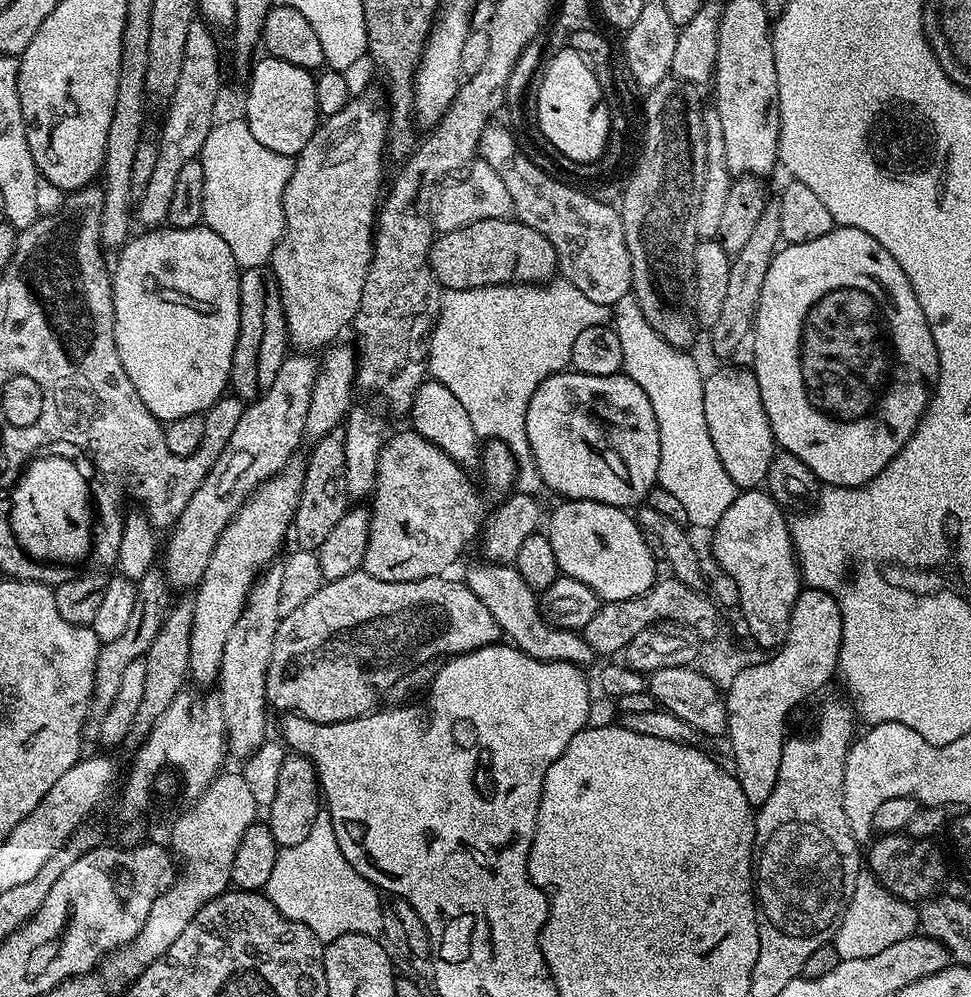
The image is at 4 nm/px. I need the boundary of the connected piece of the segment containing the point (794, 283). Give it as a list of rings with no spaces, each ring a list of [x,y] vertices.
[[[834,226],[829,232],[822,234],[822,238],[814,238],[814,242],[784,246],[777,251],[770,262],[770,270],[766,270],[766,282],[762,282],[762,294],[756,307],[751,344],[750,368],[757,376],[762,405],[772,427],[775,443],[783,451],[794,454],[794,458],[802,458],[802,462],[810,466],[810,470],[821,485],[834,488],[865,487],[900,453],[902,446],[906,446],[909,438],[916,433],[916,428],[920,425],[925,410],[928,409],[940,377],[940,363],[938,350],[934,346],[934,334],[930,334],[926,314],[922,314],[922,306],[918,306],[918,298],[910,286],[910,278],[906,278],[902,266],[894,262],[890,250],[886,250],[882,242],[870,238],[870,234],[857,228]]]

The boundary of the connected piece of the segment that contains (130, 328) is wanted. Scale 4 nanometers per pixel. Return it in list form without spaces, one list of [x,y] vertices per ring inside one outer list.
[[[161,226],[151,230],[141,231],[141,236],[133,235],[123,248],[119,249],[116,268],[111,273],[112,301],[114,302],[114,338],[118,346],[118,358],[122,358],[122,370],[126,370],[126,378],[134,382],[134,390],[138,390],[138,398],[161,422],[186,418],[207,413],[208,409],[225,395],[232,374],[232,359],[234,346],[238,342],[238,326],[240,325],[240,269],[234,262],[234,254],[230,254],[230,246],[214,234],[206,226],[194,228],[173,228]]]

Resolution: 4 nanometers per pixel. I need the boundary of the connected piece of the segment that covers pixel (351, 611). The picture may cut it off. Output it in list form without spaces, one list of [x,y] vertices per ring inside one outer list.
[[[363,570],[354,574],[346,574],[346,578],[327,581],[320,587],[318,594],[313,594],[303,606],[298,606],[294,614],[283,617],[278,626],[278,634],[274,638],[274,654],[270,654],[270,666],[266,670],[266,698],[273,709],[277,708],[277,713],[296,712],[302,718],[310,718],[319,724],[337,724],[347,720],[356,720],[359,716],[367,716],[387,697],[390,686],[398,682],[410,669],[418,667],[420,664],[431,664],[437,658],[451,658],[461,656],[467,652],[473,652],[479,648],[485,648],[497,643],[501,639],[502,633],[498,622],[494,622],[490,610],[486,610],[486,605],[478,599],[478,594],[470,590],[463,579],[448,580],[447,575],[431,576],[422,578],[414,582],[382,582],[382,578],[374,578],[369,572]]]

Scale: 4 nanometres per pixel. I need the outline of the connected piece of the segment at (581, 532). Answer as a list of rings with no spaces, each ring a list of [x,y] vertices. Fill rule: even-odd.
[[[564,500],[553,510],[552,517],[550,517],[549,520],[547,517],[546,520],[546,534],[550,538],[550,546],[554,550],[554,558],[558,558],[558,566],[560,567],[561,573],[570,578],[578,578],[578,582],[586,582],[586,586],[590,586],[590,590],[594,590],[594,594],[598,594],[601,601],[604,602],[611,602],[614,600],[633,600],[639,596],[644,596],[646,590],[650,590],[658,579],[658,573],[656,573],[656,564],[658,564],[658,560],[657,557],[652,555],[652,551],[648,545],[648,536],[644,529],[640,527],[639,523],[637,523],[633,517],[631,520],[628,516],[631,515],[629,515],[625,509],[615,508],[609,504],[603,504],[602,502],[594,502],[593,500]]]

